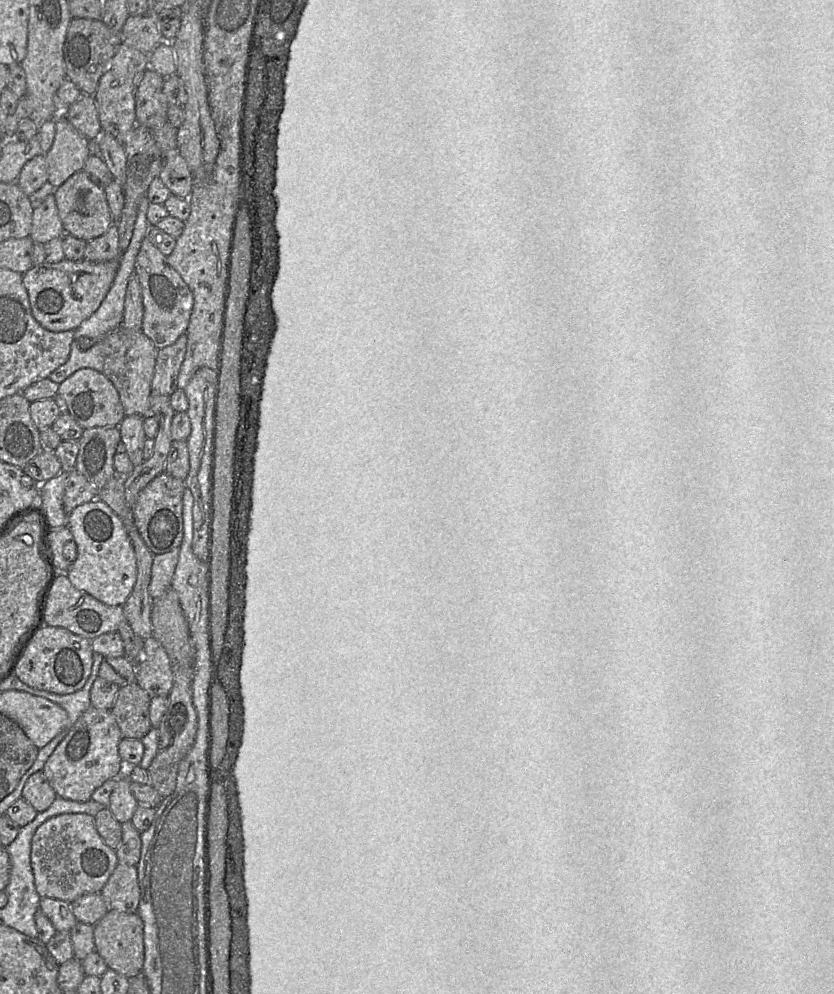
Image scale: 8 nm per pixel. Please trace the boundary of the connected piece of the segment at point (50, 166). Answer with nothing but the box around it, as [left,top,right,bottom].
[45,116,89,188]

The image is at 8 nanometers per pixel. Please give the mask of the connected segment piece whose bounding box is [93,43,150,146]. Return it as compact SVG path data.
M122 43L110 65L102 74L93 95L96 101L101 131L111 134L123 146L136 126L135 94L142 75L149 68L149 55Z

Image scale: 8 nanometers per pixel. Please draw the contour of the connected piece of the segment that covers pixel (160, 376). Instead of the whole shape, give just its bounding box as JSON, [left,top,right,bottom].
[151,333,186,396]

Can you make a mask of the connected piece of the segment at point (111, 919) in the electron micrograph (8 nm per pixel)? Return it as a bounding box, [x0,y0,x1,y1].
[93,910,144,978]

